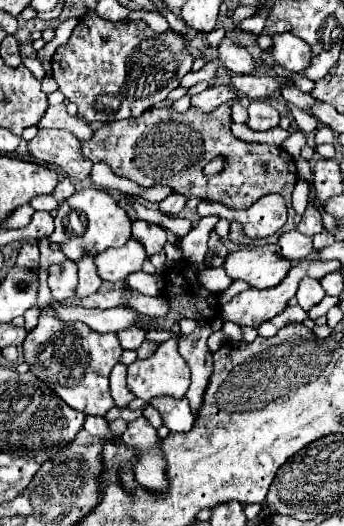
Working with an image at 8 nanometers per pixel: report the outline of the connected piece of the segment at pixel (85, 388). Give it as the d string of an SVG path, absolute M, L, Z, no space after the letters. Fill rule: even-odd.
M45 309L39 317L39 325L27 335L23 343L23 359L31 365L31 371L43 379L67 405L85 413L85 415L101 415L115 405L109 395L109 373L113 365L119 361L123 349L117 341L115 333L93 333L87 325L81 323L61 323L53 317L51 309ZM61 361L83 361L85 371L77 371L73 377L63 377L65 385L59 385L57 371L61 369Z

